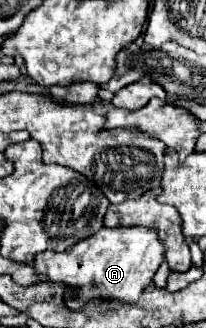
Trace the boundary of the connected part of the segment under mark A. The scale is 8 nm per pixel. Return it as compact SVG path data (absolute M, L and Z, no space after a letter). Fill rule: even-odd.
M122 227L94 233L92 237L76 243L62 253L36 255L32 267L36 273L46 275L52 283L64 283L66 309L82 311L86 303L94 299L118 299L122 303L134 303L140 299L144 287L152 281L164 259L164 247L158 235L146 227Z

